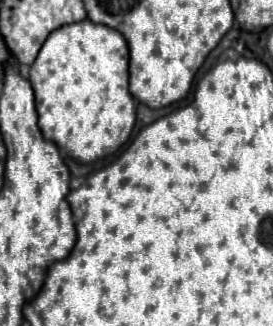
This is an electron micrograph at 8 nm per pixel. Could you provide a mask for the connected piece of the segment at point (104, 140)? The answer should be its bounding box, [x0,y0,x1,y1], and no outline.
[29,18,135,164]

